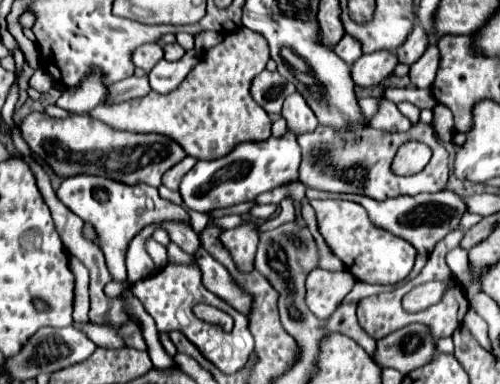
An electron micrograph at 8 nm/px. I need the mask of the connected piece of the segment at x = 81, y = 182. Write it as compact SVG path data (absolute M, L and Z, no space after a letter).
M77 175L69 177L61 183L57 189L59 201L65 203L75 215L79 215L85 223L91 223L97 233L97 243L101 251L105 253L107 267L115 281L125 281L125 253L129 247L129 241L149 223L161 223L161 221L189 221L189 215L183 207L177 207L169 201L163 201L157 188L138 183L125 185L113 179L93 177L93 175Z

